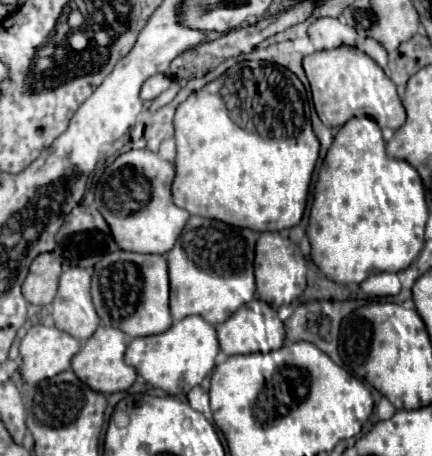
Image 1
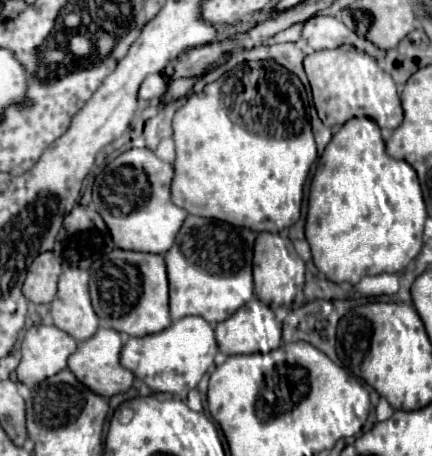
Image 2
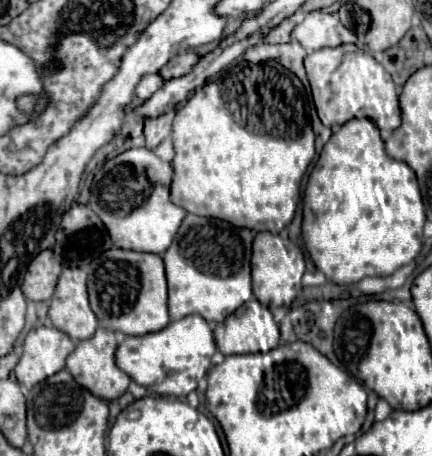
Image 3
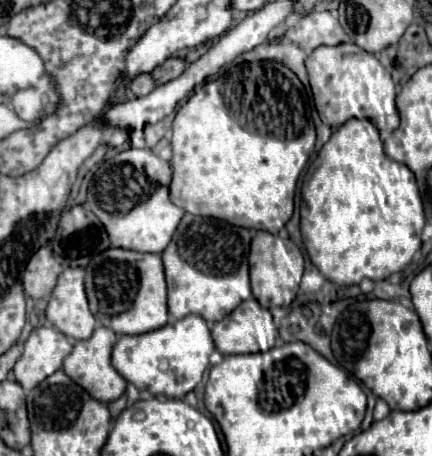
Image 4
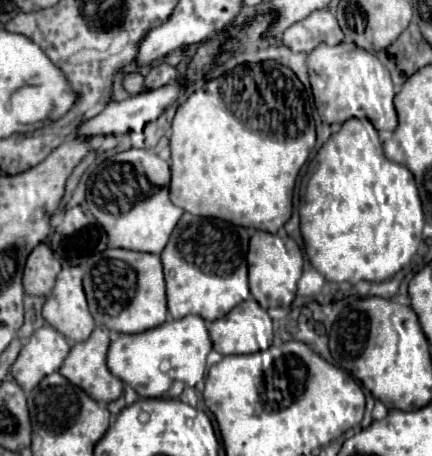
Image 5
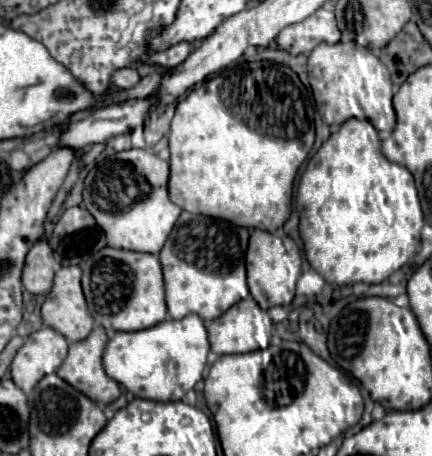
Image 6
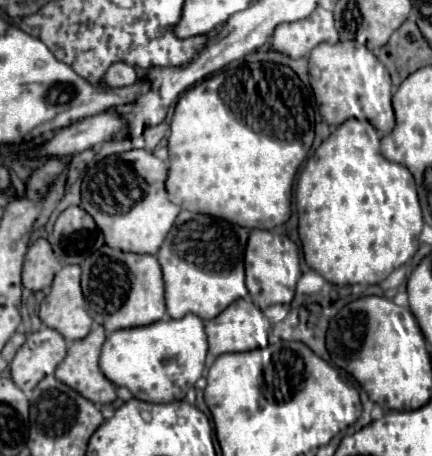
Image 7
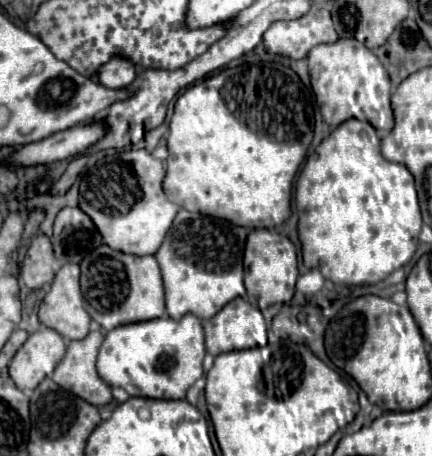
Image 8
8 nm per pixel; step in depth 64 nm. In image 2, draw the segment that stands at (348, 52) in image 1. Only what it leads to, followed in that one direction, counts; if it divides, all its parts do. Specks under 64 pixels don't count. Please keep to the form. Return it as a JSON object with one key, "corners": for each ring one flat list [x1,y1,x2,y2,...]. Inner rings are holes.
{"corners":[[303,23,295,24,295,25,291,26,290,28,294,28,294,26,300,26,300,36,298,36,298,40,288,40,288,42,294,42,294,44,296,44,296,46,298,46,298,48,300,48,300,50,302,50,302,52,304,52,304,60,302,60,304,74,306,74,306,80,308,80,309,84,310,84,310,88,312,91,312,100,314,100,314,106,316,106,316,110,318,110,318,116,320,116,320,120,322,120,322,122,324,122,324,124,326,124,326,120,328,120,328,124,326,124,326,126,342,126,342,124,344,124,344,122,348,122,348,120,350,120,350,118,354,118,354,117,360,118,362,116,364,116,364,118,372,118,372,120,374,120,374,122,376,122,376,124,378,124,378,126,380,126,380,128,398,128,398,126,400,126,400,124,402,124,402,118,404,118,404,114,402,114,402,106,400,106,400,98,398,98,398,92,396,92,396,84,394,84,394,80,392,80,392,78,390,78,390,74,386,74,386,72,384,72,384,70,382,70,382,68,380,68,380,66,378,66,378,64,376,64,376,60,374,60,374,58,370,58,370,56,368,56,368,54,366,54,366,52,363,52,352,45,342,45,342,46,340,46,340,48,334,48,334,50,320,50,320,51,310,50,306,41,303,40,301,37]]}

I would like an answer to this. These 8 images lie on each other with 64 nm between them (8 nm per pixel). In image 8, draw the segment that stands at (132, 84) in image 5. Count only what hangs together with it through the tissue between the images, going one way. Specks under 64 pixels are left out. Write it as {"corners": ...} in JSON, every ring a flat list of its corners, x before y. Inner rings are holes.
{"corners":[[112,58,108,64,104,64,98,72,100,84,106,88,126,88,136,80,134,64,124,58]]}

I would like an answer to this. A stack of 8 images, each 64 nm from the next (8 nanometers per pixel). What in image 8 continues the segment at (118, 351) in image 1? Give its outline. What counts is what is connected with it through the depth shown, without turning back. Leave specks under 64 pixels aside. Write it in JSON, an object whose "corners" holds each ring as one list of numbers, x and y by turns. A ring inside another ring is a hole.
{"corners":[[96,330,82,340,70,342,64,360,56,366,52,374,52,380,56,384,94,406,104,406,112,402,110,386,96,372,96,356,102,340,104,334]]}

